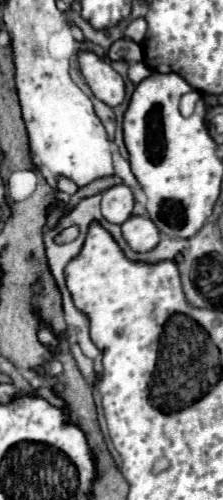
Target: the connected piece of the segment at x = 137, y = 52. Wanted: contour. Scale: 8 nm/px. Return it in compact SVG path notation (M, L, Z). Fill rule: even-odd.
M119 40L111 46L111 52L109 52L111 60L127 60L127 62L141 62L143 60L143 48L135 42L129 42L129 40ZM125 50L123 56L119 56L119 52Z

